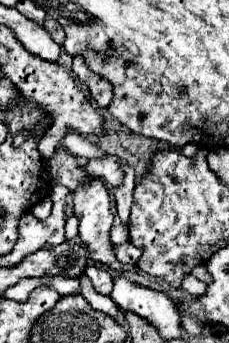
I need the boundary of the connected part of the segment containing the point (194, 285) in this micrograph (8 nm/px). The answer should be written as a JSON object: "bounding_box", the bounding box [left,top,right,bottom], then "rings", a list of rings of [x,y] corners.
{"bounding_box":[182,274,207,297],"rings":[[[189,274],[186,275],[182,281],[182,289],[184,289],[184,291],[188,291],[190,295],[198,297],[198,295],[204,295],[207,285]]]}

